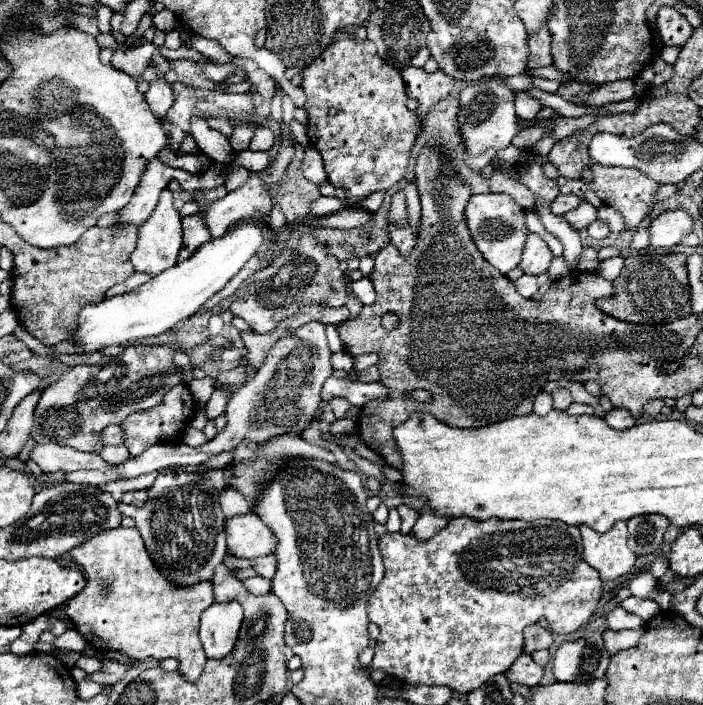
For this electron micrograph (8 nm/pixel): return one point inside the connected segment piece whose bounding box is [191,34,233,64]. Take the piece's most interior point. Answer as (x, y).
(208, 47)

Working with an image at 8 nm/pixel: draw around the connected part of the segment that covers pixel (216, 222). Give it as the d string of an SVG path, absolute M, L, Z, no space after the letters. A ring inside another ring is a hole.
M251 172L247 182L239 186L237 190L231 190L225 198L217 200L215 204L209 204L205 222L211 232L211 236L223 236L225 230L245 214L249 216L253 208L265 208L265 212L271 212L271 198L267 192L259 186L259 174Z

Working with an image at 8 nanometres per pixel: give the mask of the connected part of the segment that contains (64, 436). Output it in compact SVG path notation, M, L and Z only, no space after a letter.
M163 344L163 346L125 346L119 356L105 358L101 364L81 364L65 372L55 384L45 388L37 408L35 408L35 426L31 436L35 442L57 442L71 446L81 452L97 452L97 436L109 424L121 424L125 416L141 410L149 410L157 406L165 392L173 388L183 378L183 370L175 366L173 356L177 348Z

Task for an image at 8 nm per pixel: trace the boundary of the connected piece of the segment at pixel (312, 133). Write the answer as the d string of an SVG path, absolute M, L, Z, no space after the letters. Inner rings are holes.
M337 32L333 36L333 44L321 52L309 68L301 70L303 76L303 90L307 96L305 110L309 114L309 124L307 124L307 134L311 140L311 146L319 150L329 182L333 186L343 186L347 190L349 200L361 200L367 194L375 190L389 190L393 184L405 178L405 168L409 162L409 152L415 144L417 132L419 132L419 122L417 116L407 108L407 94L403 86L401 72L395 70L393 66L385 64L377 56L377 48L369 40L357 40L353 32ZM329 108L337 108L337 116L329 116Z

